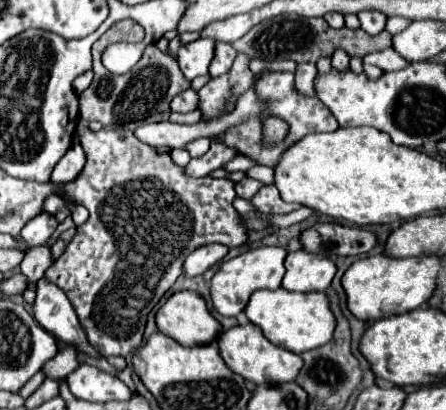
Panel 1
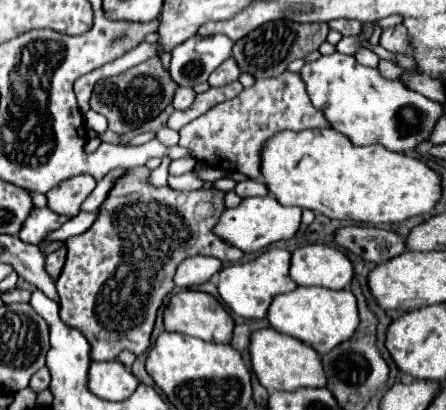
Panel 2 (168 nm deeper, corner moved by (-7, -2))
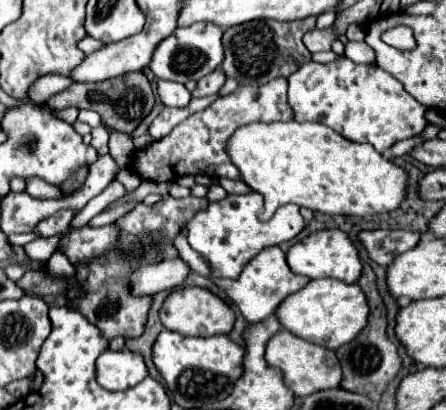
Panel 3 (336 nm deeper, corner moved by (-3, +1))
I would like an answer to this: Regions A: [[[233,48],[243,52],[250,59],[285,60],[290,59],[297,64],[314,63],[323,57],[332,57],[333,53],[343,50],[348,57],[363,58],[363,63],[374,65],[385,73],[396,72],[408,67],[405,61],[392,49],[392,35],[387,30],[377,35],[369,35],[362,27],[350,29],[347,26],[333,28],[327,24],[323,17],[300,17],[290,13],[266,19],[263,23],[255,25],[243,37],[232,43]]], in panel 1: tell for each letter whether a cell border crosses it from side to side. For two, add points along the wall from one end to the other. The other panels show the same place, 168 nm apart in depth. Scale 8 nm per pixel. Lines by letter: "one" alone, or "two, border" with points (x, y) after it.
A: two, border (391, 47), (373, 51), (361, 57)

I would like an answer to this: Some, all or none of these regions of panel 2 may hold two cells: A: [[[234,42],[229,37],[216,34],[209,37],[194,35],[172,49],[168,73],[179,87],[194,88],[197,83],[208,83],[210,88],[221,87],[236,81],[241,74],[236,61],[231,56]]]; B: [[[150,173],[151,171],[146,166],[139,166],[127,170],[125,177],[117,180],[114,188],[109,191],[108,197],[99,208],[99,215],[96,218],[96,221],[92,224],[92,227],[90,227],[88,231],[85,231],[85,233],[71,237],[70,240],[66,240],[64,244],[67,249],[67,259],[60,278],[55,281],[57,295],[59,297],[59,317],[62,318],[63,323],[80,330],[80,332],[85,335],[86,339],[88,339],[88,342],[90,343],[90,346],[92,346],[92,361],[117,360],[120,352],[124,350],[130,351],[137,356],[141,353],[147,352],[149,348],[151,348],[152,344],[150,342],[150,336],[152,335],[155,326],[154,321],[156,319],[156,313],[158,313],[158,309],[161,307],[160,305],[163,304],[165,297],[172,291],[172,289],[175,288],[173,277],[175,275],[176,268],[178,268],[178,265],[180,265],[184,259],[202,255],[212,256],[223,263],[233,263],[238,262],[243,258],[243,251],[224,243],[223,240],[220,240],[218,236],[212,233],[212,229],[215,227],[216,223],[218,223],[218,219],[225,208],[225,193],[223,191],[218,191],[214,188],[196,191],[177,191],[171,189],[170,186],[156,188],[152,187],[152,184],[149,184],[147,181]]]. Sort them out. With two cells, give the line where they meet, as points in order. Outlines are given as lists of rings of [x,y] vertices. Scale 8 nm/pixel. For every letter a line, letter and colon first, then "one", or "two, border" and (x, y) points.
A: two, border (231, 56), (224, 60), (209, 75), (206, 79), (207, 81)
B: one

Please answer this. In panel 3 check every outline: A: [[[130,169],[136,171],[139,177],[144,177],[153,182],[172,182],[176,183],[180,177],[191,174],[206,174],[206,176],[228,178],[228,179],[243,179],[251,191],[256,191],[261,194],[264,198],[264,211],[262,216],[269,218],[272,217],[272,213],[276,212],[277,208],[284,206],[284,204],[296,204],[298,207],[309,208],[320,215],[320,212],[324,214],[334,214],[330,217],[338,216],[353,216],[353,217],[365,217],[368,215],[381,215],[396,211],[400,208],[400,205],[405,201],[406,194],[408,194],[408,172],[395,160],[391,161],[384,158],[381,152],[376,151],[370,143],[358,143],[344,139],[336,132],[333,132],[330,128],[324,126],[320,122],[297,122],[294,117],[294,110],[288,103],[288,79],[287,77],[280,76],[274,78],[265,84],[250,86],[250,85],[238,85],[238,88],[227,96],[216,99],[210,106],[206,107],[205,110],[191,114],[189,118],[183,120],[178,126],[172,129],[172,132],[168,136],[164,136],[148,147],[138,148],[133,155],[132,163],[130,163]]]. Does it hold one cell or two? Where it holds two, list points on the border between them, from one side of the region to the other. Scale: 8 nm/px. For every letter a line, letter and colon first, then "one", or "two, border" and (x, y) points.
A: two, border (295, 119), (246, 123), (227, 140), (227, 154), (239, 171), (241, 178)

